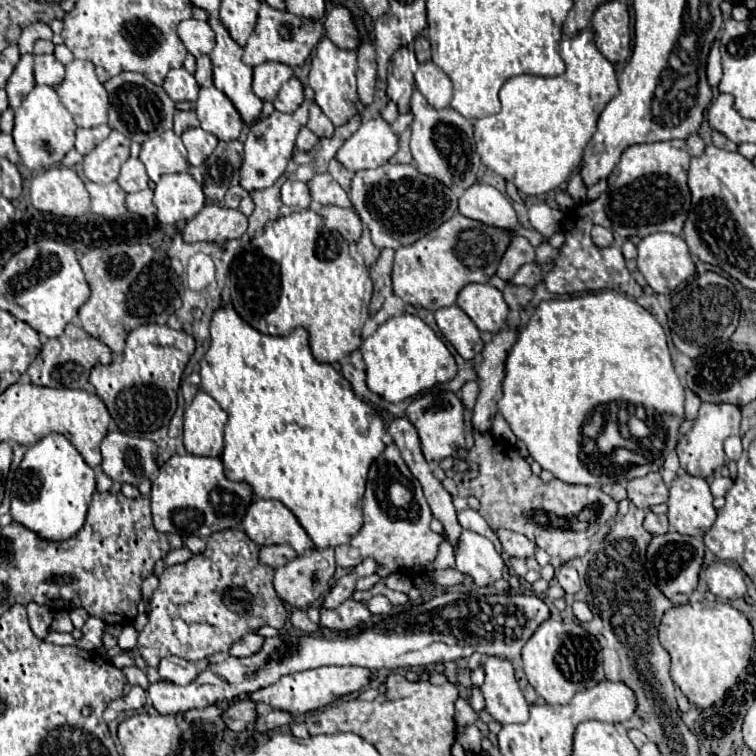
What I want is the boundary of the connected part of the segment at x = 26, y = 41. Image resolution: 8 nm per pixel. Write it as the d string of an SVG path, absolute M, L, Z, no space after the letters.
M32 23L22 31L20 41L18 41L20 53L32 53L34 41L38 39L52 39L52 29L46 23Z

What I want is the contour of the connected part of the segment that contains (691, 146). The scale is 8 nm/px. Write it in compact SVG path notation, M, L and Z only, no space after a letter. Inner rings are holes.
M690 135L688 139L686 139L686 143L688 143L688 153L692 155L692 157L696 157L696 155L702 155L702 151L704 151L704 141L698 137L698 135Z

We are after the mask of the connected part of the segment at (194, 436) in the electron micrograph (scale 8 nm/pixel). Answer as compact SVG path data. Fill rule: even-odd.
M198 391L184 411L182 441L188 453L220 457L224 449L224 425L228 415L204 391Z

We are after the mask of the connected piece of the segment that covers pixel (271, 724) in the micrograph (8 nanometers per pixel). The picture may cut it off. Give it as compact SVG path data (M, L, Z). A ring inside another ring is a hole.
M272 709L272 711L268 711L266 715L264 715L264 713L258 715L258 719L256 719L256 729L258 729L260 733L266 733L266 731L274 731L274 729L278 729L278 727L282 727L282 725L288 725L288 723L292 723L292 721L294 721L294 715L290 715L288 711Z

